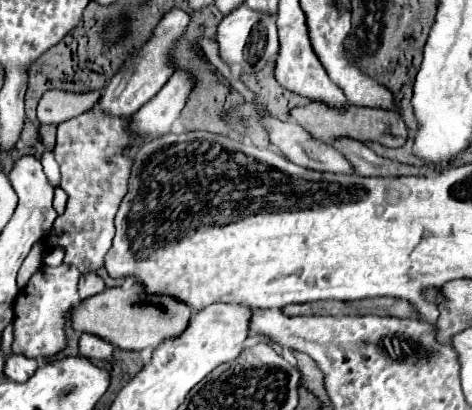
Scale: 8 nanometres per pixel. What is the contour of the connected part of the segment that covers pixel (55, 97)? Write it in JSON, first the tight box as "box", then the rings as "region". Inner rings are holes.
{"box":[38,89,102,123],"region":[[[50,89],[44,93],[38,105],[38,121],[40,123],[62,123],[72,119],[88,109],[92,109],[102,91],[88,91],[88,93],[70,93],[62,89]]]}

